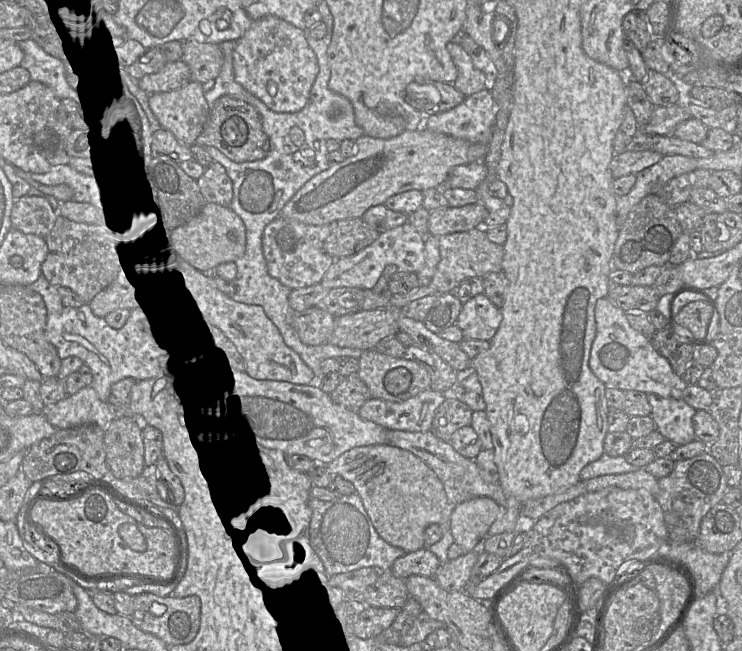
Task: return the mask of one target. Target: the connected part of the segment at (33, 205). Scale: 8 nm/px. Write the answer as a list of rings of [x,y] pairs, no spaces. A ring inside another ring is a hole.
[[[25,196],[15,201],[11,223],[13,229],[46,238],[52,231],[57,217],[45,198]]]

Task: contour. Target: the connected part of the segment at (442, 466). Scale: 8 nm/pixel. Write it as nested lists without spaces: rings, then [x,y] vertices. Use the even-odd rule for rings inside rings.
[[[387,430],[387,443],[411,452],[425,462],[442,482],[445,493],[453,505],[470,500],[474,497],[485,496],[496,501],[500,506],[506,506],[506,496],[498,483],[486,482],[480,473],[476,459],[469,459],[459,454],[450,442],[441,440],[432,432],[407,432]]]

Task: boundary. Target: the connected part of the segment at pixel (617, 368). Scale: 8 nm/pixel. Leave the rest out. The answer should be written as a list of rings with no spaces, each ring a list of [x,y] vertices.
[[[607,297],[600,298],[595,306],[595,321],[596,337],[592,344],[589,365],[606,387],[682,398],[682,392],[688,386],[683,377],[678,376],[670,362],[656,351],[650,338],[632,328],[624,310],[612,304]]]

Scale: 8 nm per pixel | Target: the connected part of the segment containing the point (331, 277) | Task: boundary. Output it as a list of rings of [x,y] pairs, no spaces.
[[[409,223],[384,231],[360,252],[336,259],[319,283],[328,291],[335,288],[372,289],[387,265],[396,266],[398,272],[416,274],[425,263],[424,240],[425,236],[419,234]]]

